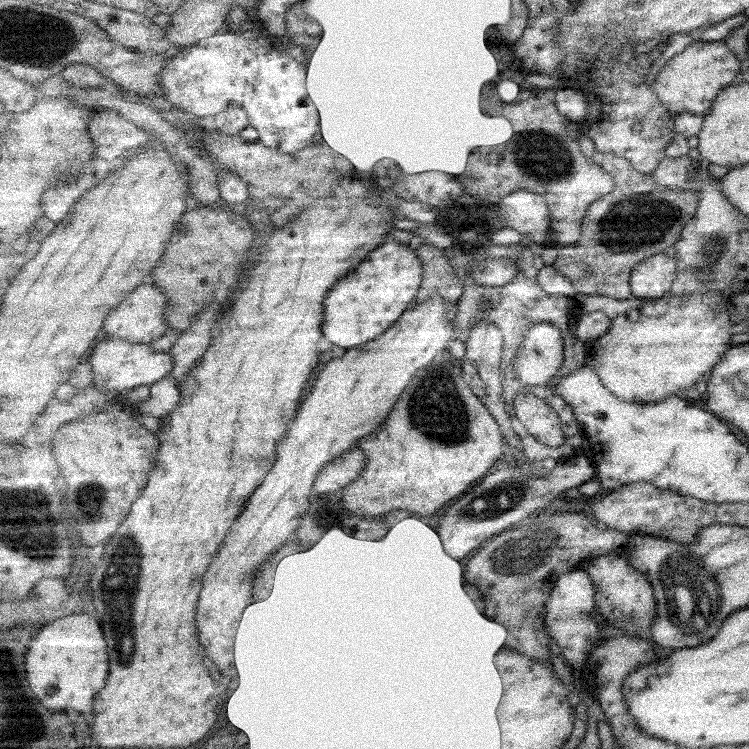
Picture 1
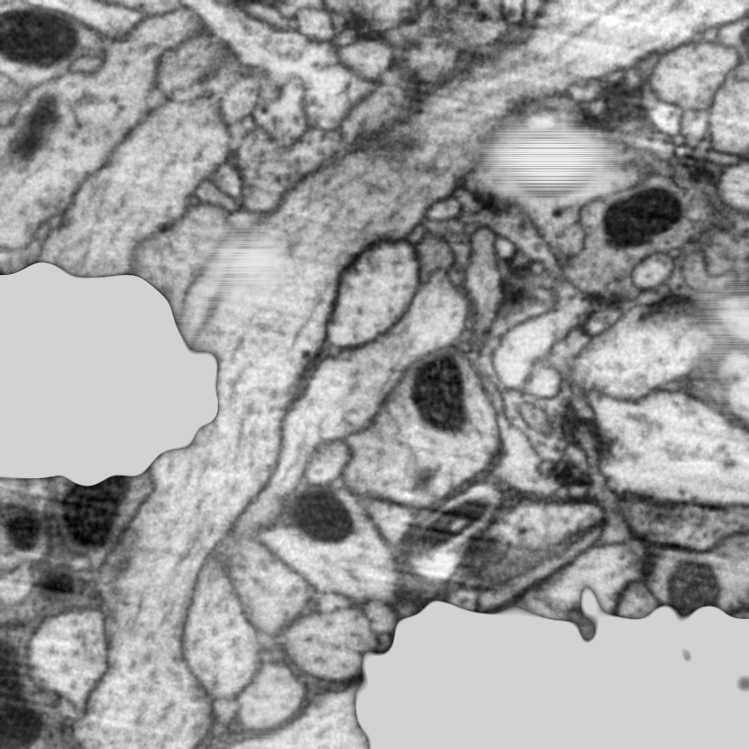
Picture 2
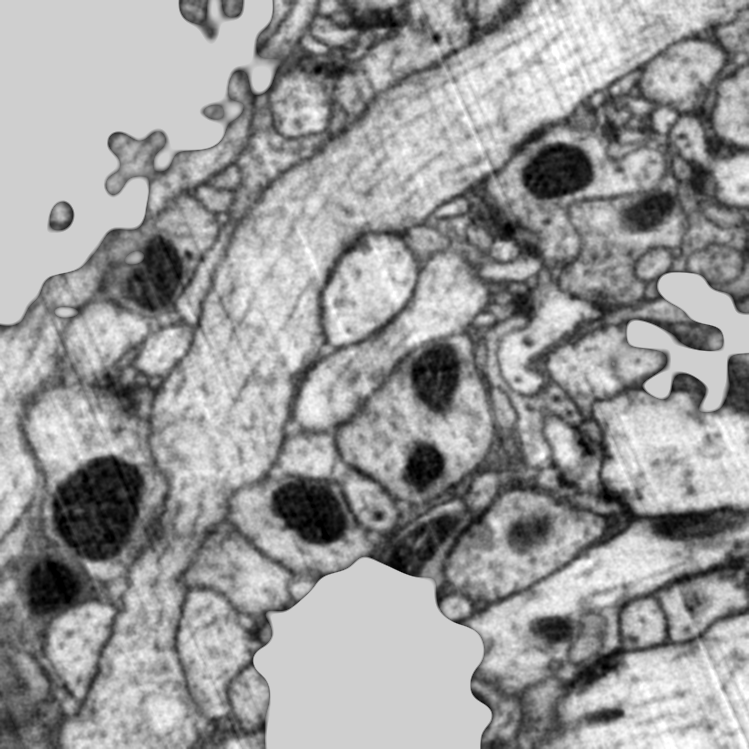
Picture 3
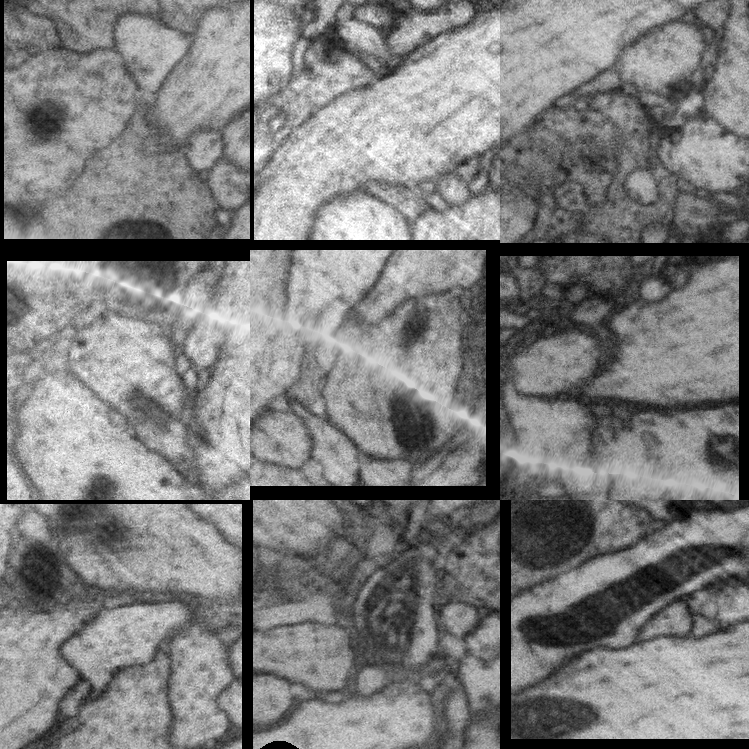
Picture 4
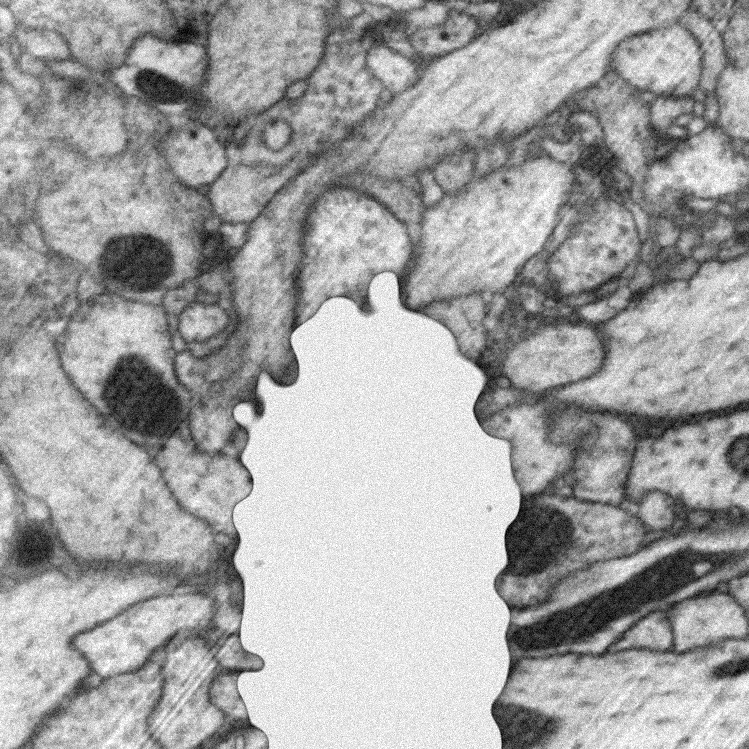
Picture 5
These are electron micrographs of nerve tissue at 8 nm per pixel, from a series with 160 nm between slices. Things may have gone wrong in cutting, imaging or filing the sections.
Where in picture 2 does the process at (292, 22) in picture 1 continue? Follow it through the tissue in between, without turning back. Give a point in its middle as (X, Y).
(316, 24)

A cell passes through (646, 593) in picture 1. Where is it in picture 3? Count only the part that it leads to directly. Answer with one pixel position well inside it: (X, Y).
(645, 625)

